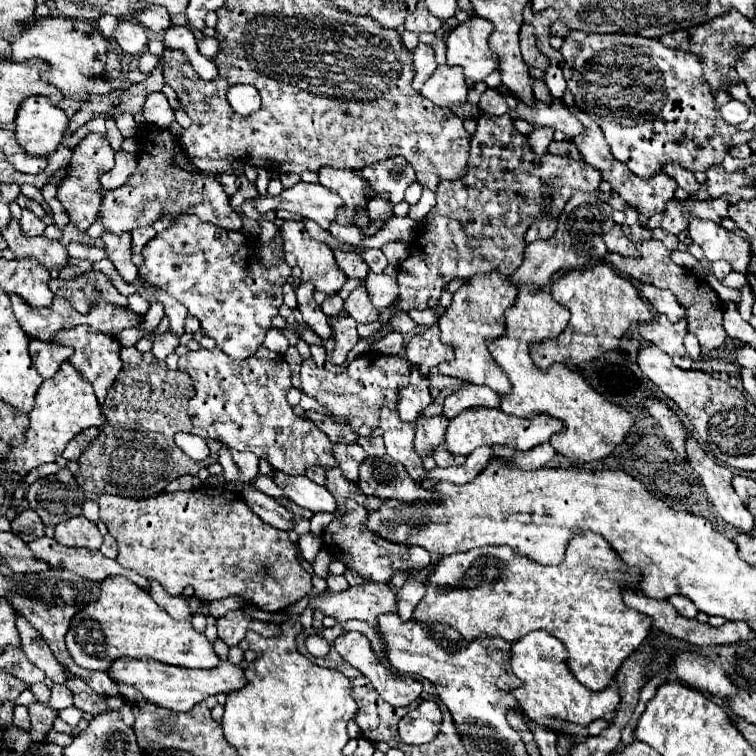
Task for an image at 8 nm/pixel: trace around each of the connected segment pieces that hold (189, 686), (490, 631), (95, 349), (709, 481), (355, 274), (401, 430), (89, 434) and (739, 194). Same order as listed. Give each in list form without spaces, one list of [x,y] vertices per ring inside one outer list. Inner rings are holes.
[[[117,658],[107,670],[107,674],[113,682],[135,686],[149,702],[161,708],[169,708],[173,712],[187,712],[211,694],[219,694],[219,692],[227,694],[231,690],[239,690],[245,686],[243,670],[239,666],[233,666],[231,662],[221,662],[219,666],[211,670],[189,670],[189,668],[171,666],[171,664],[163,664],[149,658],[141,658],[141,660]]]
[[[579,532],[573,534],[573,538],[567,544],[567,558],[559,566],[537,566],[535,562],[529,562],[525,558],[515,556],[507,546],[487,546],[487,548],[475,548],[463,554],[443,556],[427,574],[427,594],[417,604],[413,612],[413,620],[431,626],[433,622],[447,622],[463,638],[471,640],[477,638],[481,632],[487,636],[499,636],[507,642],[515,642],[523,638],[525,634],[533,630],[547,630],[557,640],[561,640],[567,648],[567,668],[571,674],[589,690],[603,690],[611,684],[615,678],[621,662],[629,658],[639,644],[647,638],[651,628],[651,618],[631,610],[621,600],[623,586],[635,586],[635,570],[627,568],[623,562],[619,562],[615,550],[611,550],[609,542],[595,534],[595,532]],[[493,562],[499,566],[499,574],[485,576],[487,564]]]
[[[75,326],[75,328],[67,328],[67,330],[59,330],[55,336],[53,336],[53,342],[57,344],[65,344],[65,346],[71,346],[75,352],[73,356],[69,358],[69,362],[75,366],[75,370],[81,374],[83,380],[91,382],[95,392],[97,392],[97,400],[99,404],[103,404],[105,396],[107,396],[107,388],[115,382],[119,370],[121,370],[121,358],[119,358],[119,350],[121,350],[121,344],[117,342],[117,338],[111,338],[109,334],[103,334],[103,332],[97,332],[97,330],[91,330],[87,326]]]
[[[687,434],[687,444],[685,444],[685,452],[687,452],[687,462],[693,468],[693,474],[697,474],[697,480],[703,482],[709,490],[709,498],[711,504],[715,506],[715,510],[719,512],[719,516],[741,530],[751,530],[755,520],[749,514],[749,510],[745,508],[745,504],[739,500],[739,496],[735,494],[733,486],[731,486],[731,478],[733,472],[721,464],[715,464],[699,446],[699,442]]]
[[[335,248],[335,250],[333,250],[333,256],[335,256],[335,260],[337,260],[337,266],[339,266],[349,278],[361,278],[361,280],[367,278],[369,266],[365,264],[365,260],[363,260],[355,250]]]
[[[383,408],[381,418],[379,418],[381,430],[383,430],[383,440],[387,454],[401,462],[409,476],[415,482],[421,482],[425,478],[425,468],[421,464],[421,456],[413,448],[413,436],[415,436],[415,424],[413,422],[403,422],[395,410]]]
[[[89,428],[89,430],[77,434],[77,436],[67,444],[67,448],[63,450],[61,456],[63,456],[65,460],[77,460],[77,458],[81,456],[81,452],[87,448],[87,444],[89,444],[91,440],[95,440],[97,436],[99,436],[99,428]]]
[[[721,164],[711,166],[707,170],[707,180],[703,182],[703,186],[711,194],[711,198],[727,196],[731,204],[739,202],[739,198],[755,198],[755,192],[751,190],[751,184],[753,184],[753,180],[745,178],[743,170],[727,174],[721,168]]]

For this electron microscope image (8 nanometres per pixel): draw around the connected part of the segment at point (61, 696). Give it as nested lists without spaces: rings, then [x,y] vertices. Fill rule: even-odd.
[[[55,684],[51,688],[51,696],[49,696],[49,702],[47,704],[51,708],[55,708],[55,710],[67,708],[67,706],[73,704],[73,694],[71,694],[71,690],[65,684]]]

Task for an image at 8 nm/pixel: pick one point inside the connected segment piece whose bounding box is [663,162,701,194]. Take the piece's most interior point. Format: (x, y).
(686, 180)

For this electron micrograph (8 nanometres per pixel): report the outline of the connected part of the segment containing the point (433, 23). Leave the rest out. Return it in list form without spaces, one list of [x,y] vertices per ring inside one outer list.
[[[415,12],[405,20],[405,30],[411,30],[415,34],[419,32],[435,32],[437,28],[441,28],[441,22],[437,18],[433,18],[429,12]]]

